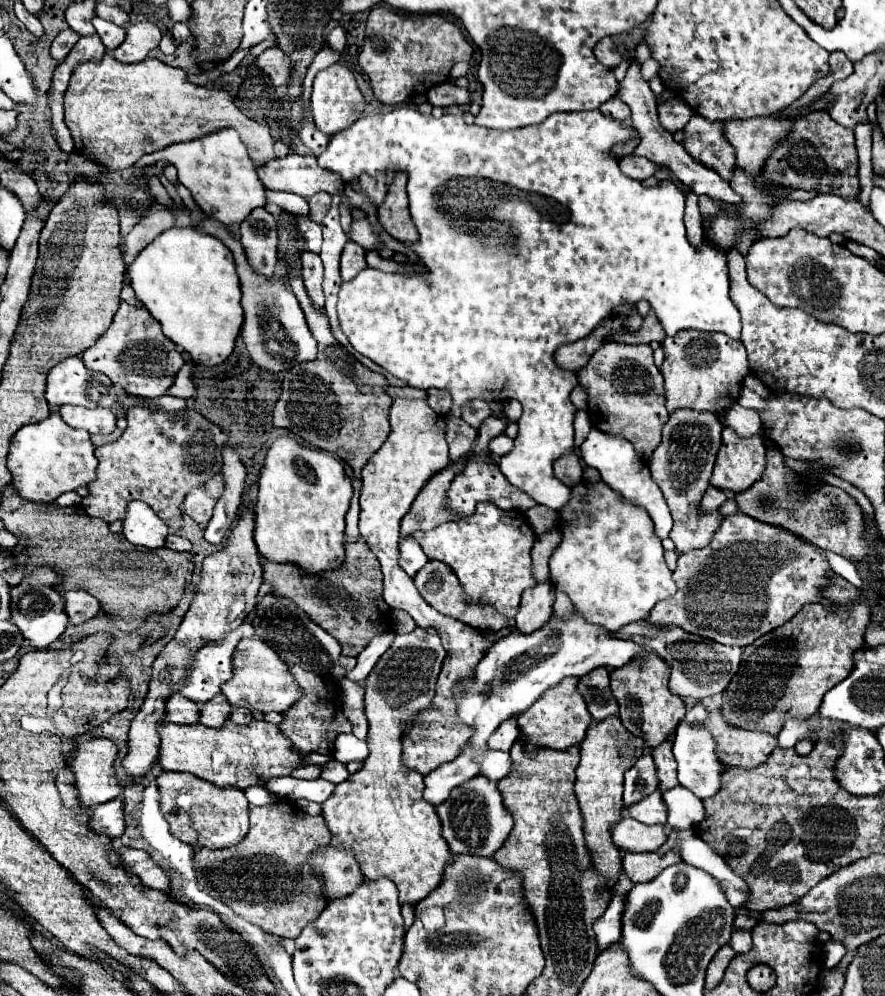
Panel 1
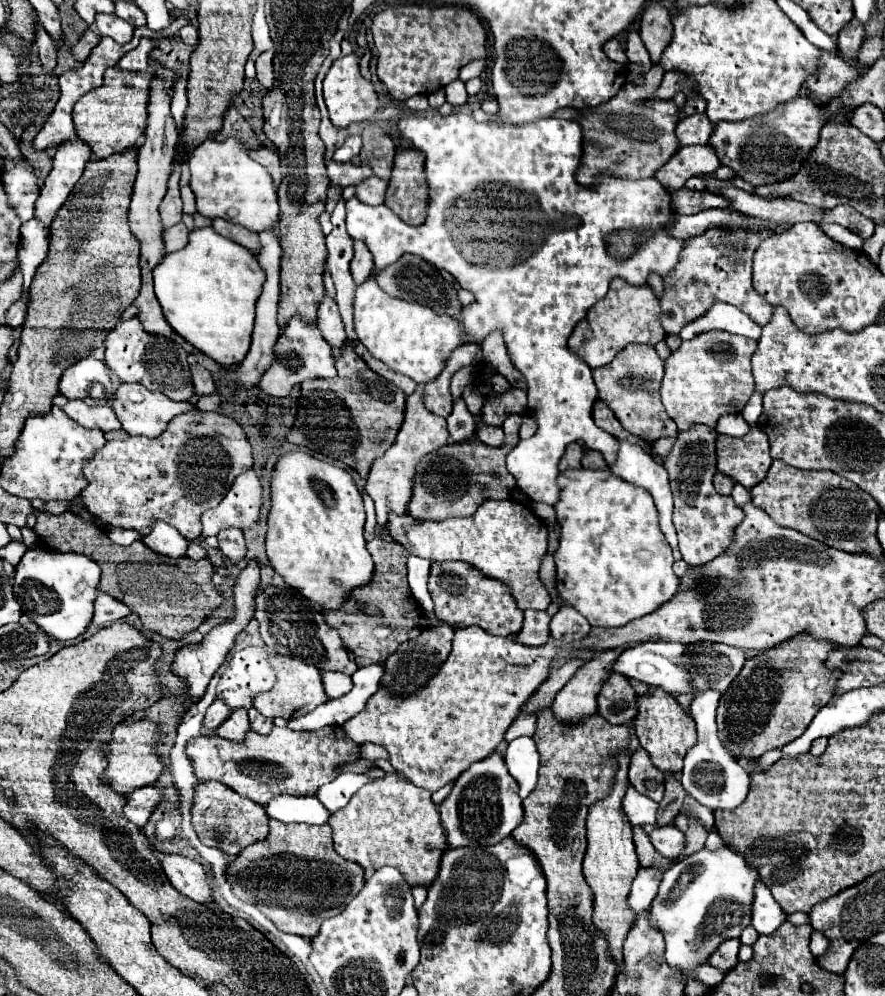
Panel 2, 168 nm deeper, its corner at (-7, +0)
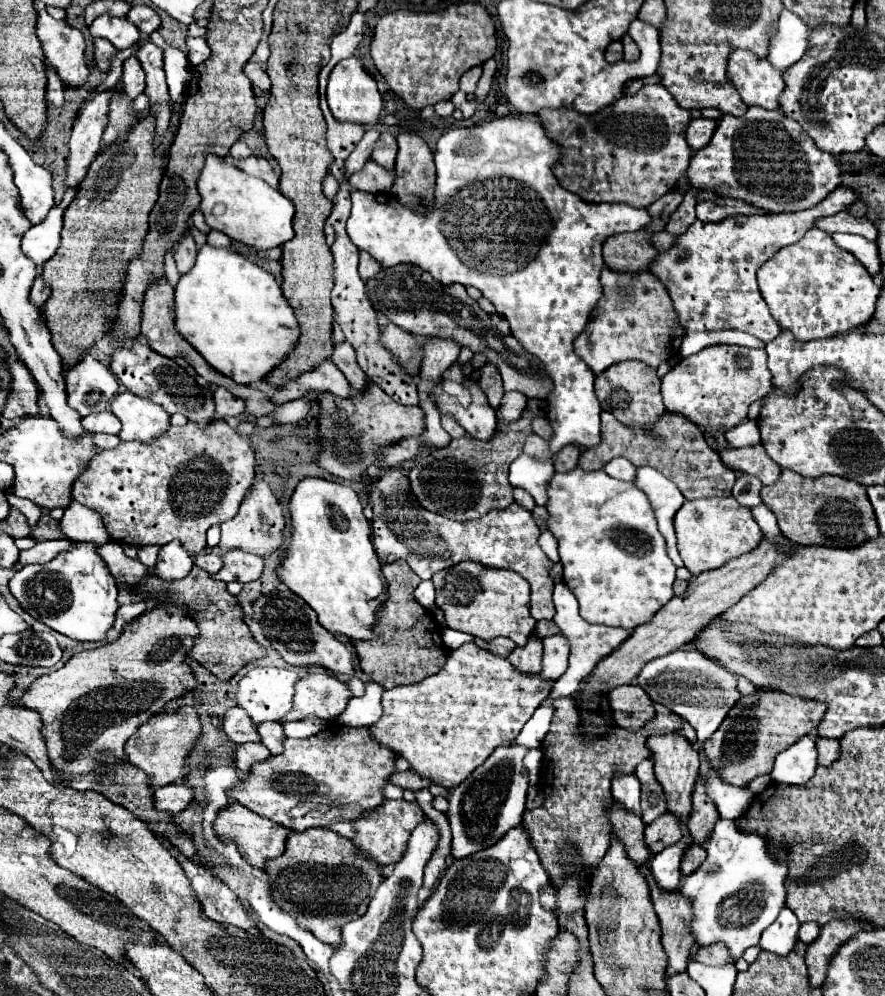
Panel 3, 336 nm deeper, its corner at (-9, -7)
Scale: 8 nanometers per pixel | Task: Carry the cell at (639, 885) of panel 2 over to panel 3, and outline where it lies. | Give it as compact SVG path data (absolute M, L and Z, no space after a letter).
M684 834L684 838L674 844L674 846L668 846L666 850L662 850L660 854L656 854L652 860L650 860L650 876L654 878L656 886L662 888L664 892L672 892L680 886L680 860L682 860L682 854L686 850L686 846L692 844L692 838L688 834Z

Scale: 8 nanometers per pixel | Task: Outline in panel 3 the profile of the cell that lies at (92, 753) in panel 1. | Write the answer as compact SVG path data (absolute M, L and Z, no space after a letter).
M192 708L160 712L152 716L146 724L142 724L134 736L128 738L124 752L128 756L128 762L148 776L150 786L158 788L158 786L178 782L182 776L186 776L188 766L184 758L190 752L198 734L200 734L200 720Z

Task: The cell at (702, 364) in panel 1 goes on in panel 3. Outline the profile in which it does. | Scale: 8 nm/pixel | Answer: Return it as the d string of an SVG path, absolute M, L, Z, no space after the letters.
M724 344L708 346L682 358L662 378L662 398L668 412L682 414L704 432L714 434L740 424L746 418L750 404L770 392L770 378L764 350Z

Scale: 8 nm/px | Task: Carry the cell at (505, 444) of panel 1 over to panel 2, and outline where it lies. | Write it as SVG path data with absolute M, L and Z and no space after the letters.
M476 417L476 437L482 441L482 443L486 443L486 445L490 445L490 447L498 447L498 445L502 445L502 441L504 441L504 433L502 433L502 427L492 427L492 425L482 425L482 419L480 417Z

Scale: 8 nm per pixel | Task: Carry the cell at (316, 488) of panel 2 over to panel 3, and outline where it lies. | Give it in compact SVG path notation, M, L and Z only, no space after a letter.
M302 478L290 496L288 510L292 518L290 546L282 554L282 562L276 568L282 584L286 584L294 594L308 602L308 606L318 614L318 622L326 630L358 640L376 638L376 632L372 630L372 626L376 624L374 612L378 610L378 604L386 598L386 582L380 572L380 560L370 540L370 522L362 514L358 494L350 486L340 482L324 478Z

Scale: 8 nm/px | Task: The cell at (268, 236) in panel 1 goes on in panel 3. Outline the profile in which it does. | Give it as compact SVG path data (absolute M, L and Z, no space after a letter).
M220 386L214 390L214 402L216 402L216 416L218 418L238 416L246 408L246 404L238 396L232 396L226 388L220 388Z

